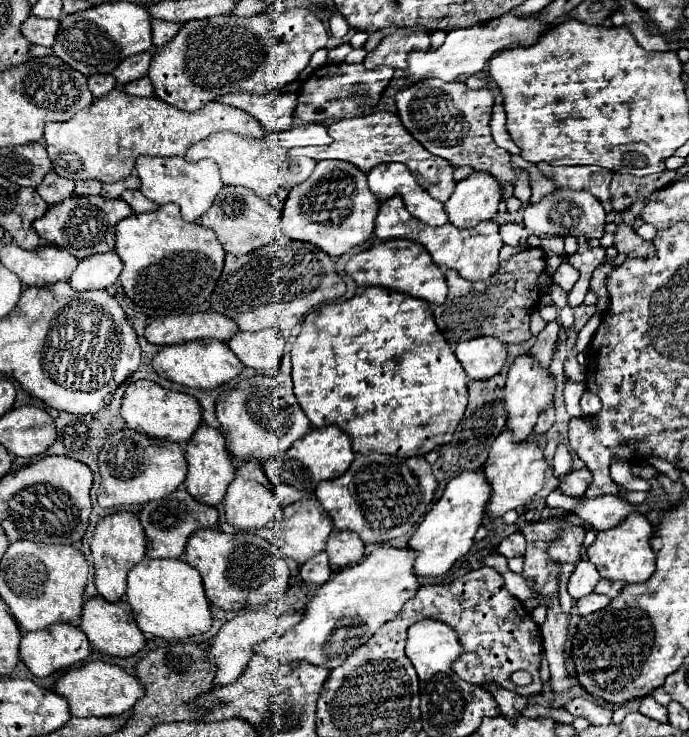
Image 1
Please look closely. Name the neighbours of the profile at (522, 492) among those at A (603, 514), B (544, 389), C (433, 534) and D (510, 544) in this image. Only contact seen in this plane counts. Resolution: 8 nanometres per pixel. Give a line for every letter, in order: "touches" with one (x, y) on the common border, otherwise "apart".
A: apart
B: touches (514, 439)
C: touches (490, 489)
D: apart

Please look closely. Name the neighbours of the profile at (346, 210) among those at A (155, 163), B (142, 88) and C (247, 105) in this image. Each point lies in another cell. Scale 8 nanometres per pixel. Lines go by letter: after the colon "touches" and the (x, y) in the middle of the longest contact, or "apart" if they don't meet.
A: apart
B: apart
C: apart

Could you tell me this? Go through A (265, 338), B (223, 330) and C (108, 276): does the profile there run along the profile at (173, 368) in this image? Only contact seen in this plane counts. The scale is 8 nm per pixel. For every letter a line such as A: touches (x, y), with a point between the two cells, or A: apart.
A: touches (234, 352)
B: touches (194, 340)
C: apart

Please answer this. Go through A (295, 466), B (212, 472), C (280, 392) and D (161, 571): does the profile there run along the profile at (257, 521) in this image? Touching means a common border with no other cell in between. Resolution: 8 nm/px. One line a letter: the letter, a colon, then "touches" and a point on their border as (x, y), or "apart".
A: touches (271, 484)
B: touches (229, 483)
C: touches (249, 460)
D: apart

